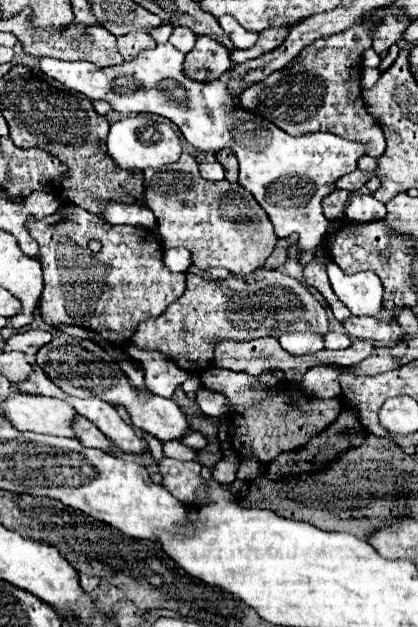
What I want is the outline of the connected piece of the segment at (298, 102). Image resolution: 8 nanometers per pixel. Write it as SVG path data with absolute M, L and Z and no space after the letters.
M368 21L356 23L350 29L316 41L284 69L272 73L262 83L248 87L240 95L240 109L252 111L270 123L278 125L288 135L304 135L328 131L338 137L358 141L366 147L366 155L380 157L384 153L384 133L362 103L362 53L370 49Z

